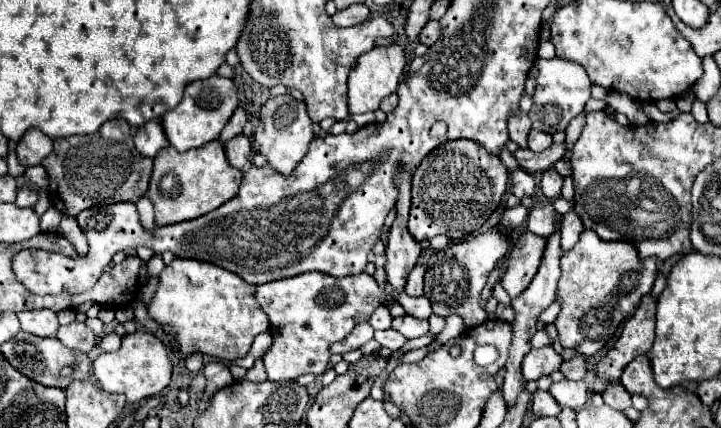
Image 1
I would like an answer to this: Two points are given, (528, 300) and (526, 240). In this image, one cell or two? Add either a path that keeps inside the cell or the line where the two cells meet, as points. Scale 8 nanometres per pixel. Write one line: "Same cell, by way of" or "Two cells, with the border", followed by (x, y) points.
Two cells, with the border (513, 299), (520, 296), (528, 288), (534, 276), (538, 273), (547, 239)

